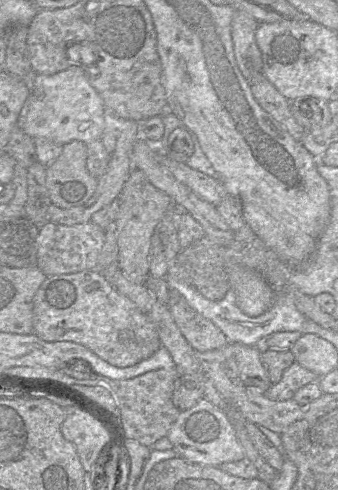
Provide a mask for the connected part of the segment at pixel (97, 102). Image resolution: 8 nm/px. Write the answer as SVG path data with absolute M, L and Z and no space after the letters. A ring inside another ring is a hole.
M79 67L31 79L30 94L18 121L19 127L32 139L46 138L56 144L72 141L89 143L101 139L104 131L105 105L85 72Z

